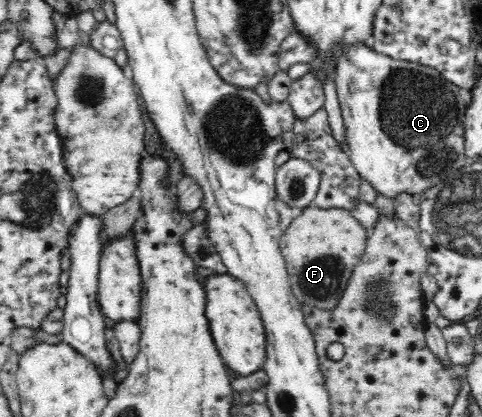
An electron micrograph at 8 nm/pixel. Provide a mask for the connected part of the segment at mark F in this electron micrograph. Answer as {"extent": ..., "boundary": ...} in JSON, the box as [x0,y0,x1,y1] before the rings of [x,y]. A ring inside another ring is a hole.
{"extent":[279,205,368,311],"boundary":[[[311,205],[297,213],[279,238],[279,248],[286,264],[288,283],[298,302],[325,311],[339,307],[349,287],[349,277],[364,255],[368,238],[350,211]]]}

